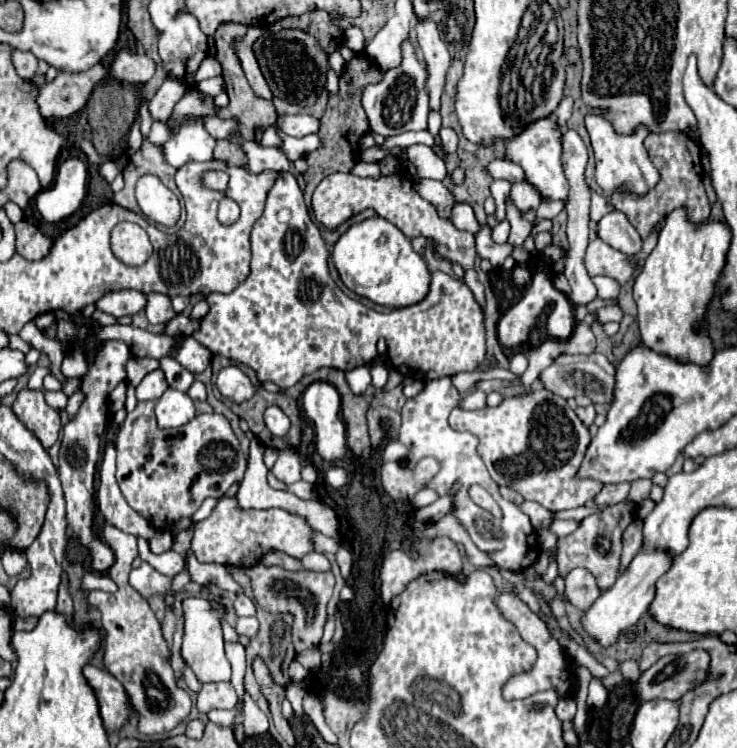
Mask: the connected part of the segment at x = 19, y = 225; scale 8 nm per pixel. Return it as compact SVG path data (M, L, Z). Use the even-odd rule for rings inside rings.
M16 222L16 252L26 260L40 260L50 252L52 240L28 222Z

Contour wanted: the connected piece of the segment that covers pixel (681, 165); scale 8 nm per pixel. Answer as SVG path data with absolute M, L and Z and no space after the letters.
M664 132L664 134L648 134L644 140L644 148L652 158L652 164L660 172L660 182L644 194L644 198L624 198L624 194L612 194L610 204L614 210L626 214L628 222L638 230L642 240L646 240L654 230L660 230L666 222L666 216L676 210L684 208L688 212L688 220L692 224L702 224L710 218L710 204L706 198L706 190L702 184L702 148L696 140L682 136L680 132Z

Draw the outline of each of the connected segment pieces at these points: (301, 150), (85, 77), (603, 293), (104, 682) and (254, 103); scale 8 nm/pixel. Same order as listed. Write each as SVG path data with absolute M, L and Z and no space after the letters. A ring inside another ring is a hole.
M280 132L280 136L282 136L282 140L284 140L284 144L282 144L280 150L288 156L290 162L294 162L296 158L306 156L308 152L318 150L318 148L322 146L322 138L320 138L318 134L308 134L308 136L304 136L304 138L292 138L292 136L286 136L286 134Z
M96 64L80 74L68 74L66 70L58 72L52 82L46 82L40 88L36 104L44 118L58 116L68 118L84 108L92 88L104 78L104 66Z
M596 276L592 278L596 288L598 288L598 296L600 298L612 298L616 300L618 298L618 290L620 290L620 284L614 280L614 278L608 278L608 276Z
M92 664L84 668L84 676L98 696L100 714L102 714L106 730L118 732L126 724L126 720L134 714L132 706L128 706L128 694L124 686L120 686L120 682L112 678L112 674Z
M222 24L222 26L216 30L216 34L214 34L216 50L218 50L218 52L216 52L216 58L218 58L218 62L220 62L222 68L224 68L222 76L224 76L224 82L226 82L226 94L230 96L230 104L228 104L226 108L220 108L218 118L222 118L222 120L236 118L236 120L238 120L238 136L240 136L240 140L242 140L242 142L256 142L256 140L258 140L258 130L260 130L260 126L266 130L268 126L276 124L276 110L274 110L274 104L272 104L270 100L258 98L258 96L254 94L254 90L250 88L250 84L248 84L248 80L246 80L246 74L244 74L244 70L242 70L242 66L240 66L240 58L238 58L238 54L236 54L234 44L244 38L246 30L248 30L248 26L244 26L244 24Z

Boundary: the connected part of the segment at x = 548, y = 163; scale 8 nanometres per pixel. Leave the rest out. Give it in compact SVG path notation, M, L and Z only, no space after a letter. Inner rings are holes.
M548 114L544 118L534 118L530 120L520 134L506 138L506 158L516 162L526 176L526 182L532 184L544 200L566 200L570 186L568 178L564 174L564 164L562 164L562 130L556 124L556 114Z

